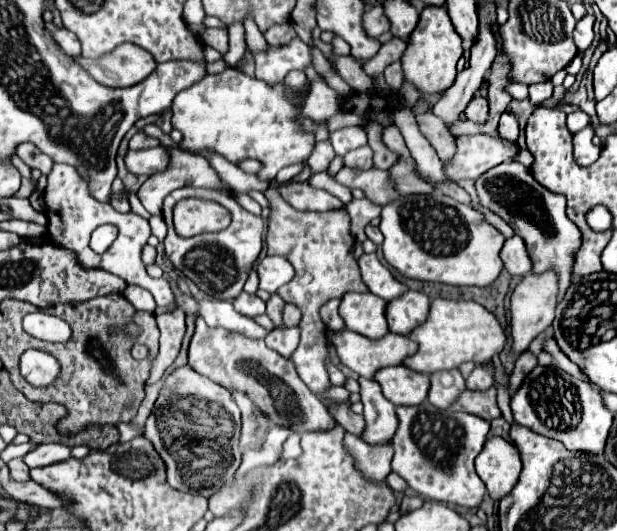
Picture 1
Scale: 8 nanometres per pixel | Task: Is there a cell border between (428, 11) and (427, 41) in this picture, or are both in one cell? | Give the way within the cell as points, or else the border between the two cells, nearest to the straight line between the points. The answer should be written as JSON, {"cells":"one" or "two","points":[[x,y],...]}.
{"cells":"one","points":[[428,30]]}

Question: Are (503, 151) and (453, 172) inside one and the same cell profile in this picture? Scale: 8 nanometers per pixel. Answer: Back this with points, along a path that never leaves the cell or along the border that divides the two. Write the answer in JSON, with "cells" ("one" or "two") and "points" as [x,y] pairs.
{"cells":"one","points":[[478,156]]}

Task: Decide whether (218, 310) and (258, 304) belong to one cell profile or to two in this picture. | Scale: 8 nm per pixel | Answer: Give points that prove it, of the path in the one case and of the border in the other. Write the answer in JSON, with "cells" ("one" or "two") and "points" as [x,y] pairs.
{"cells":"two","points":[[232,301],[233,306],[235,307],[235,310],[237,310],[237,312],[243,313],[244,315],[249,316],[249,318],[255,319]]}

